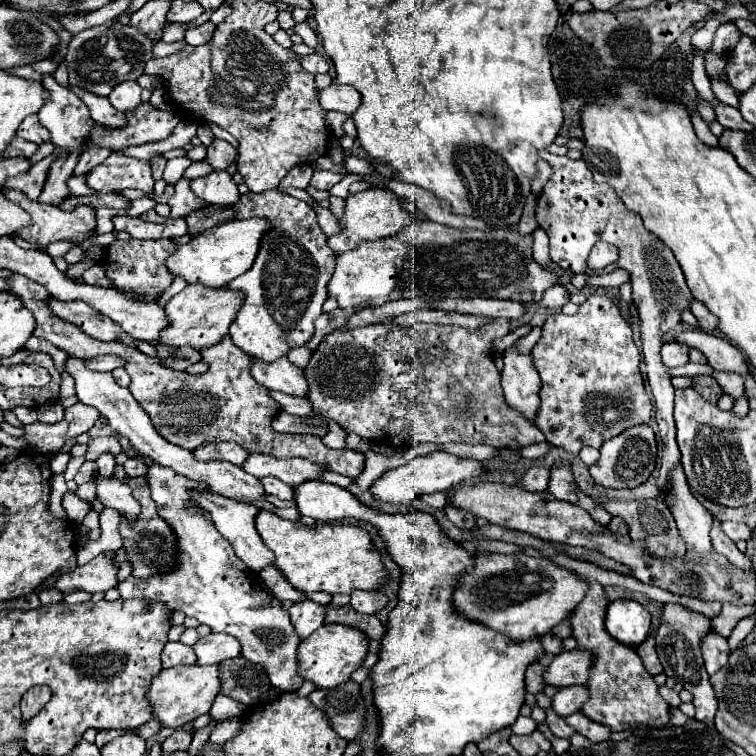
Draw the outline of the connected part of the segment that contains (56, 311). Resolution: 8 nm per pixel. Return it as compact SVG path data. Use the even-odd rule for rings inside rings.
M50 296L48 308L50 308L52 316L78 326L88 336L94 336L94 338L100 338L100 340L106 340L106 342L108 340L120 340L128 346L132 346L136 342L134 338L128 338L120 326L116 326L112 320L98 314L92 306L88 306L82 300L62 302L62 300Z

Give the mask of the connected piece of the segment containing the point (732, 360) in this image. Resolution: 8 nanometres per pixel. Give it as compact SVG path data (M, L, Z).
M682 330L678 332L678 340L692 348L698 348L708 358L708 364L714 370L736 372L740 376L752 376L744 360L744 354L736 346L726 342L724 338L718 338L704 330Z

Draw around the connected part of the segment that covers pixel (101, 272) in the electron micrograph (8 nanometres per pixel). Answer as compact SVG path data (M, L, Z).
M100 264L90 266L90 268L84 272L82 278L84 278L86 284L94 284L94 286L112 286L112 282L110 282L108 276L106 276L106 268L100 266Z

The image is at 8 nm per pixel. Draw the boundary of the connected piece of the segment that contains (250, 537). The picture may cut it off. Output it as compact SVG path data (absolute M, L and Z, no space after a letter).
M196 494L196 500L200 502L200 506L204 506L204 510L208 510L212 514L212 520L216 524L216 530L232 544L234 548L234 554L252 570L252 572L260 572L268 566L274 564L274 554L272 550L268 550L260 538L260 534L256 532L256 526L254 526L254 520L258 516L258 508L254 504L244 504L244 502L236 502L236 500L228 500L228 498L222 498L218 494Z

